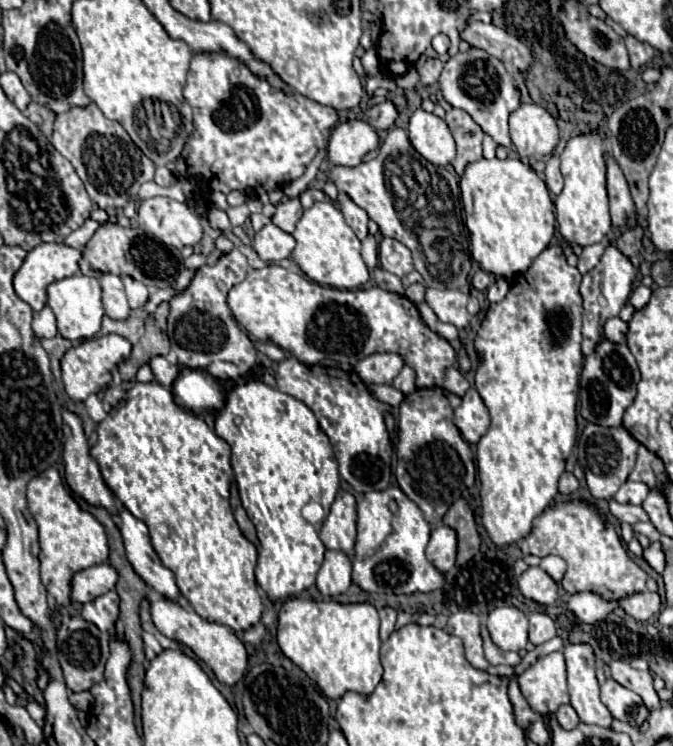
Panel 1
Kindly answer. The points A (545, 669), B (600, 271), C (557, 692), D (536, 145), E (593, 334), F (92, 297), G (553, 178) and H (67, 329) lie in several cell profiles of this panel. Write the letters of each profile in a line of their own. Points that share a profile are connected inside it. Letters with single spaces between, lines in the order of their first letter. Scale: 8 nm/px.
A C
B E
D
F H
G

